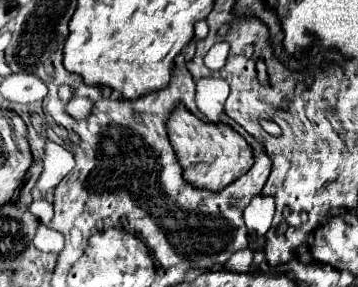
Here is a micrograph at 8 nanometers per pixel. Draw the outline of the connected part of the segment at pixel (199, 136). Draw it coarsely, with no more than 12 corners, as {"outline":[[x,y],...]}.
{"outline":[[181,104],[167,132],[183,178],[219,192],[253,166],[231,126]]}

